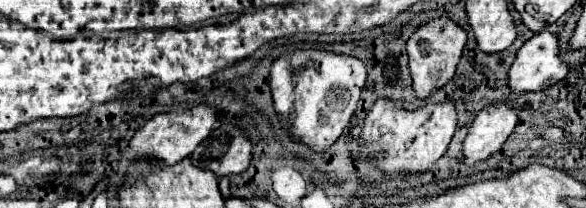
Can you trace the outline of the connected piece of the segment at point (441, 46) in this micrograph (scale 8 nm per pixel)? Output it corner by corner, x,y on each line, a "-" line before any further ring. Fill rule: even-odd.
435,18
429,24
421,26
407,42
407,54
409,54
409,70
413,80
413,92
419,100
429,98
429,94
441,90
451,82
455,76
455,68
459,64
463,46
467,42
467,34
463,28
459,28
449,18

